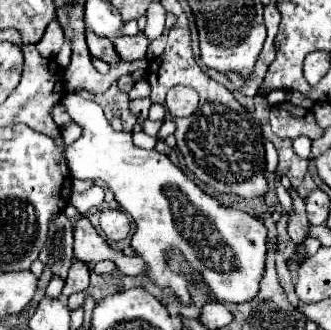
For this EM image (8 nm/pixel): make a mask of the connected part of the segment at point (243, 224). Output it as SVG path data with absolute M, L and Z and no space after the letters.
M79 93L63 97L63 105L71 119L81 125L81 137L67 147L67 165L75 179L103 179L115 195L115 201L127 211L137 229L131 237L133 251L145 261L147 277L161 289L171 289L182 305L190 305L187 279L173 271L161 271L165 253L177 247L185 259L199 269L211 293L219 301L245 303L251 301L265 271L267 227L261 219L223 205L215 197L201 191L165 153L145 151L133 145L125 131L115 131L103 115L103 109Z

